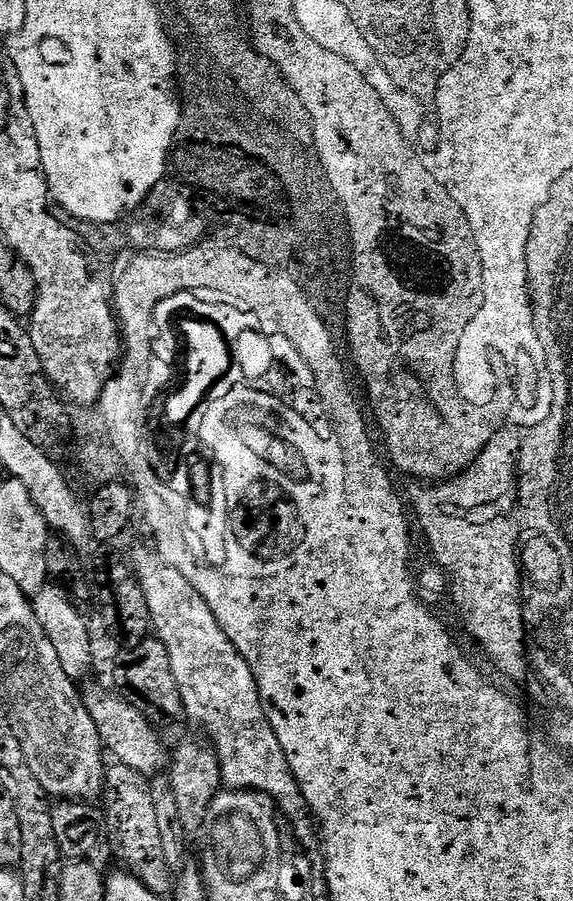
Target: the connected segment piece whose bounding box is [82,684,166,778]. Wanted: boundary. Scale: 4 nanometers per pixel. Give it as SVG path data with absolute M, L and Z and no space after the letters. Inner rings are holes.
M96 684L90 685L85 692L82 692L83 707L87 708L90 718L94 718L94 726L98 726L100 742L115 763L126 765L139 776L155 777L161 771L159 768L163 769L166 764L160 736L152 729L151 722L140 713L143 711L137 705L129 702L123 695L113 692L107 692Z

